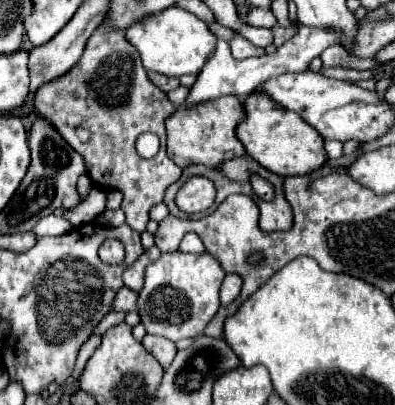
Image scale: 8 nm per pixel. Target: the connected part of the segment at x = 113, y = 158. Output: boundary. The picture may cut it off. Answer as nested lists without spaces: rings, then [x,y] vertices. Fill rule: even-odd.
[[[101,23],[95,29],[95,33],[87,41],[83,57],[67,75],[59,77],[57,81],[45,83],[35,93],[35,113],[43,113],[67,139],[67,143],[85,159],[87,173],[97,187],[107,191],[117,189],[123,193],[123,211],[127,215],[127,225],[131,225],[139,233],[145,231],[145,225],[149,221],[149,209],[163,201],[165,189],[181,175],[181,167],[175,165],[165,151],[165,119],[173,111],[175,107],[167,99],[167,95],[147,79],[141,57],[137,49],[125,39],[125,31],[115,31],[109,23]],[[145,131],[151,131],[161,139],[161,149],[153,159],[143,159],[135,151],[135,139]]]

